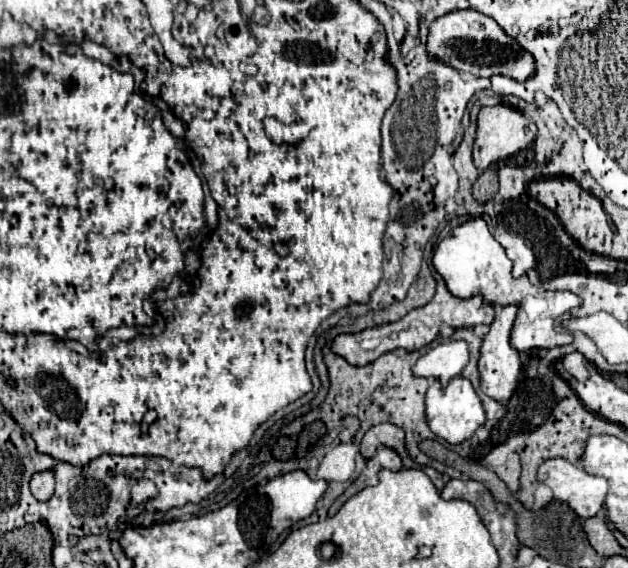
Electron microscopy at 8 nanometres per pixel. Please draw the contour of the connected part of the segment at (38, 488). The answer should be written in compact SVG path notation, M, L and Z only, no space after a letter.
M44 471L35 474L31 480L31 492L37 500L47 502L53 496L55 490L55 478L52 471Z

